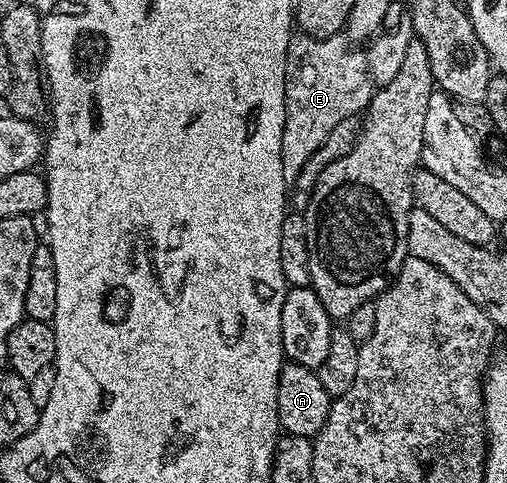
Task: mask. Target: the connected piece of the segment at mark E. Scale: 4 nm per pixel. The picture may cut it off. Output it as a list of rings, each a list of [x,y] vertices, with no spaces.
[[[297,32],[288,45],[286,59],[286,127],[282,131],[282,171],[284,180],[295,182],[302,171],[306,159],[326,143],[326,135],[334,131],[334,126],[342,119],[357,116],[367,110],[372,99],[374,82],[368,74],[368,58],[363,48],[349,43],[343,36],[311,37],[308,33]]]

